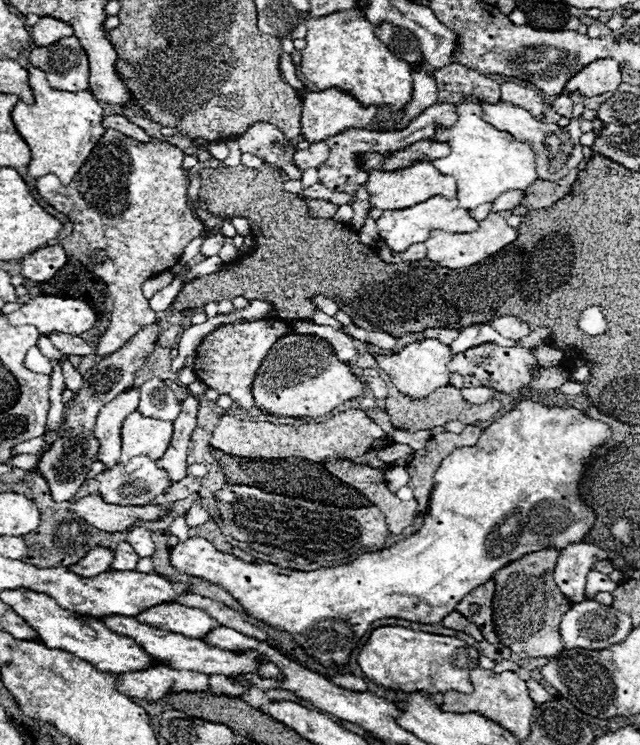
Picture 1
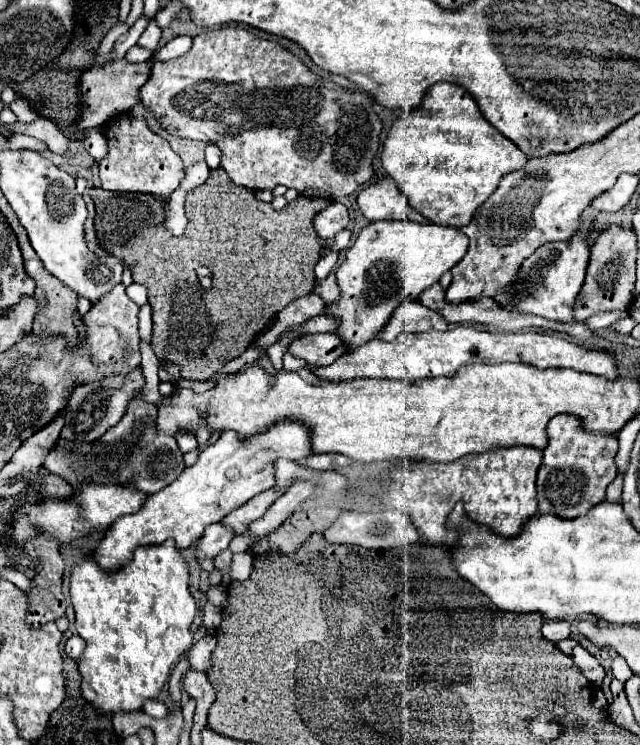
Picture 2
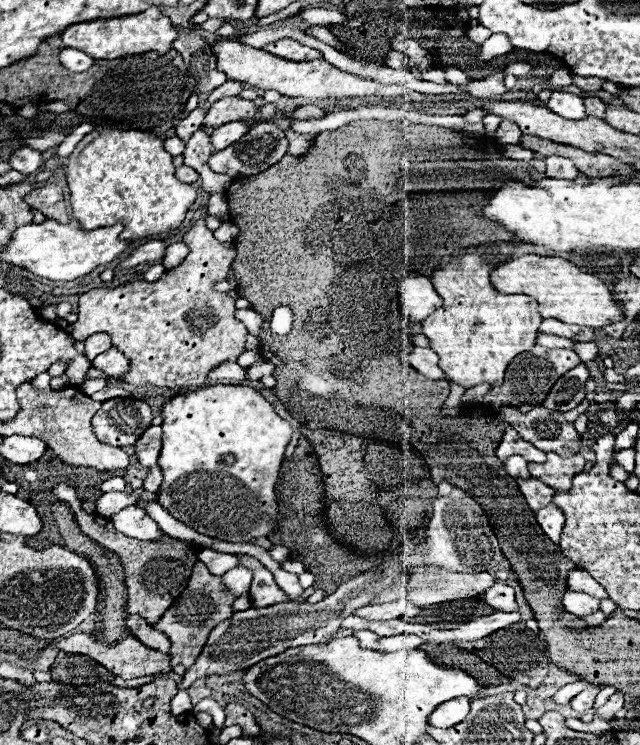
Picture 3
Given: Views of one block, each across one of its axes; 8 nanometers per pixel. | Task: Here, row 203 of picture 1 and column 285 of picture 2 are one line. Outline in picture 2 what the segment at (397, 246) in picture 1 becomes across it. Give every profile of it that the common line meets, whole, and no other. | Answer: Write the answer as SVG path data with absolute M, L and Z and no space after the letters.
M278 422L274 430L258 434L258 438L250 438L250 442L242 442L232 430L222 432L212 446L206 446L200 452L200 458L194 466L184 468L178 480L148 496L138 512L120 516L106 532L106 538L100 542L100 546L94 550L94 558L100 566L104 566L104 570L118 570L132 558L136 546L162 544L168 538L172 538L182 550L196 544L202 538L206 526L220 522L234 508L274 486L272 462L276 458L282 456L300 460L308 456L308 438L310 430L306 430L300 422Z

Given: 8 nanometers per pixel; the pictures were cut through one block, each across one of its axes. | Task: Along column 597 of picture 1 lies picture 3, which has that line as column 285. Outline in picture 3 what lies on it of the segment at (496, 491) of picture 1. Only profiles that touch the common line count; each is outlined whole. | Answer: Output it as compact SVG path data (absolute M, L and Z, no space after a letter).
M208 386L196 392L174 396L162 408L162 450L158 466L164 482L158 502L180 522L224 542L248 544L256 538L270 536L282 520L276 500L276 480L284 460L284 450L292 438L292 426L280 418L272 404L248 386Z

